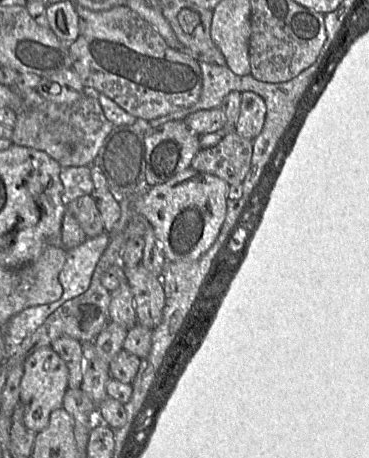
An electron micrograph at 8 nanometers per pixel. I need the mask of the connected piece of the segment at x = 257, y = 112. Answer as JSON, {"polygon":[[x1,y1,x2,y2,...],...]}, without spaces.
{"polygon":[[252,91,242,92,240,112,234,130,241,137,253,140,261,132,265,116,264,99]]}

